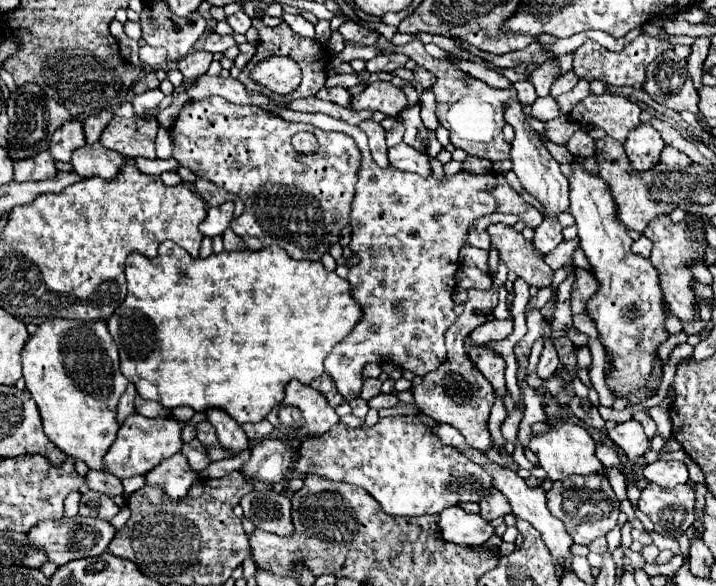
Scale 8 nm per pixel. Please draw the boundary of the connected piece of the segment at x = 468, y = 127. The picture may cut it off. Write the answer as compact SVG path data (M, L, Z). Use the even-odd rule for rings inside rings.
M379 36L377 46L383 48L383 50L389 50L389 52L405 54L407 58L415 60L425 70L435 72L437 84L433 86L433 94L435 94L435 100L437 100L437 118L439 118L441 126L449 130L449 140L451 140L451 144L455 148L465 150L469 156L487 158L491 162L507 160L509 158L511 146L503 138L503 126L505 126L503 106L507 104L509 98L517 96L515 88L509 88L509 90L491 88L485 82L481 82L481 80L477 80L477 78L473 78L473 76L457 70L445 58L431 58L425 52L421 40L411 40L411 42L403 44L403 46L395 46L385 36Z

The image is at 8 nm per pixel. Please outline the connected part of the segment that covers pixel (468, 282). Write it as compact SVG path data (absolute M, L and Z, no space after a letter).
M459 268L457 270L457 274L455 274L455 278L457 278L457 286L461 286L461 288L479 288L479 290L489 290L491 288L491 276L489 274L485 274L485 272L481 272L479 268Z

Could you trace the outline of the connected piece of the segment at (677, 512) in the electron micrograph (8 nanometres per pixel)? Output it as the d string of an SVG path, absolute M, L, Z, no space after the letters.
M649 484L641 492L639 500L639 510L653 520L655 532L673 538L685 534L685 530L693 524L693 506L695 494L687 484L679 484L671 490Z

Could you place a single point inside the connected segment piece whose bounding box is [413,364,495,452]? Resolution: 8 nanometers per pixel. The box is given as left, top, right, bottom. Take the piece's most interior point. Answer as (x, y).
(466, 407)

